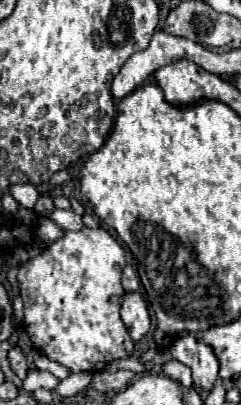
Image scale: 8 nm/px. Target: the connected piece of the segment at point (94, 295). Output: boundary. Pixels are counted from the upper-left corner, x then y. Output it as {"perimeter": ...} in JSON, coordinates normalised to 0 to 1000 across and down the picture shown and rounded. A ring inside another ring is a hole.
{"perimeter":[[[369,565],[278,570],[245,595],[195,610],[162,635],[95,649],[79,659],[79,704],[87,738],[104,753],[104,817],[137,852],[220,891],[286,906],[303,921],[402,921],[436,911],[477,886],[519,886],[552,877],[552,842],[527,822],[519,798],[502,793],[494,763],[510,743],[502,709],[502,669],[519,659],[519,620],[485,600],[485,590],[436,565]]]}

